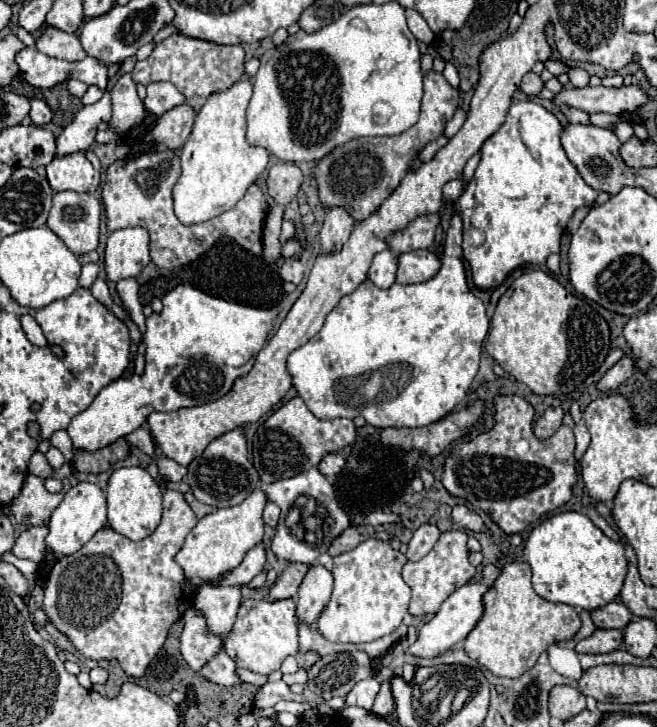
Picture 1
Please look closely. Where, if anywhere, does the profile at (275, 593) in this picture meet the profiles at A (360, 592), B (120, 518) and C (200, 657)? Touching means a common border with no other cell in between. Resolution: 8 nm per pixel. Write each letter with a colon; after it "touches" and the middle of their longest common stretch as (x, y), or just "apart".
A: apart
B: apart
C: apart

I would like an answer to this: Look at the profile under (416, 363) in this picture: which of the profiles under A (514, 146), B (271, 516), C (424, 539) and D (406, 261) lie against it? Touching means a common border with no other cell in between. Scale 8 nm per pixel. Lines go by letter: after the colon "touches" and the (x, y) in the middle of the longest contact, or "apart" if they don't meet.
A: touches (461, 246)
B: apart
C: apart
D: touches (422, 281)

